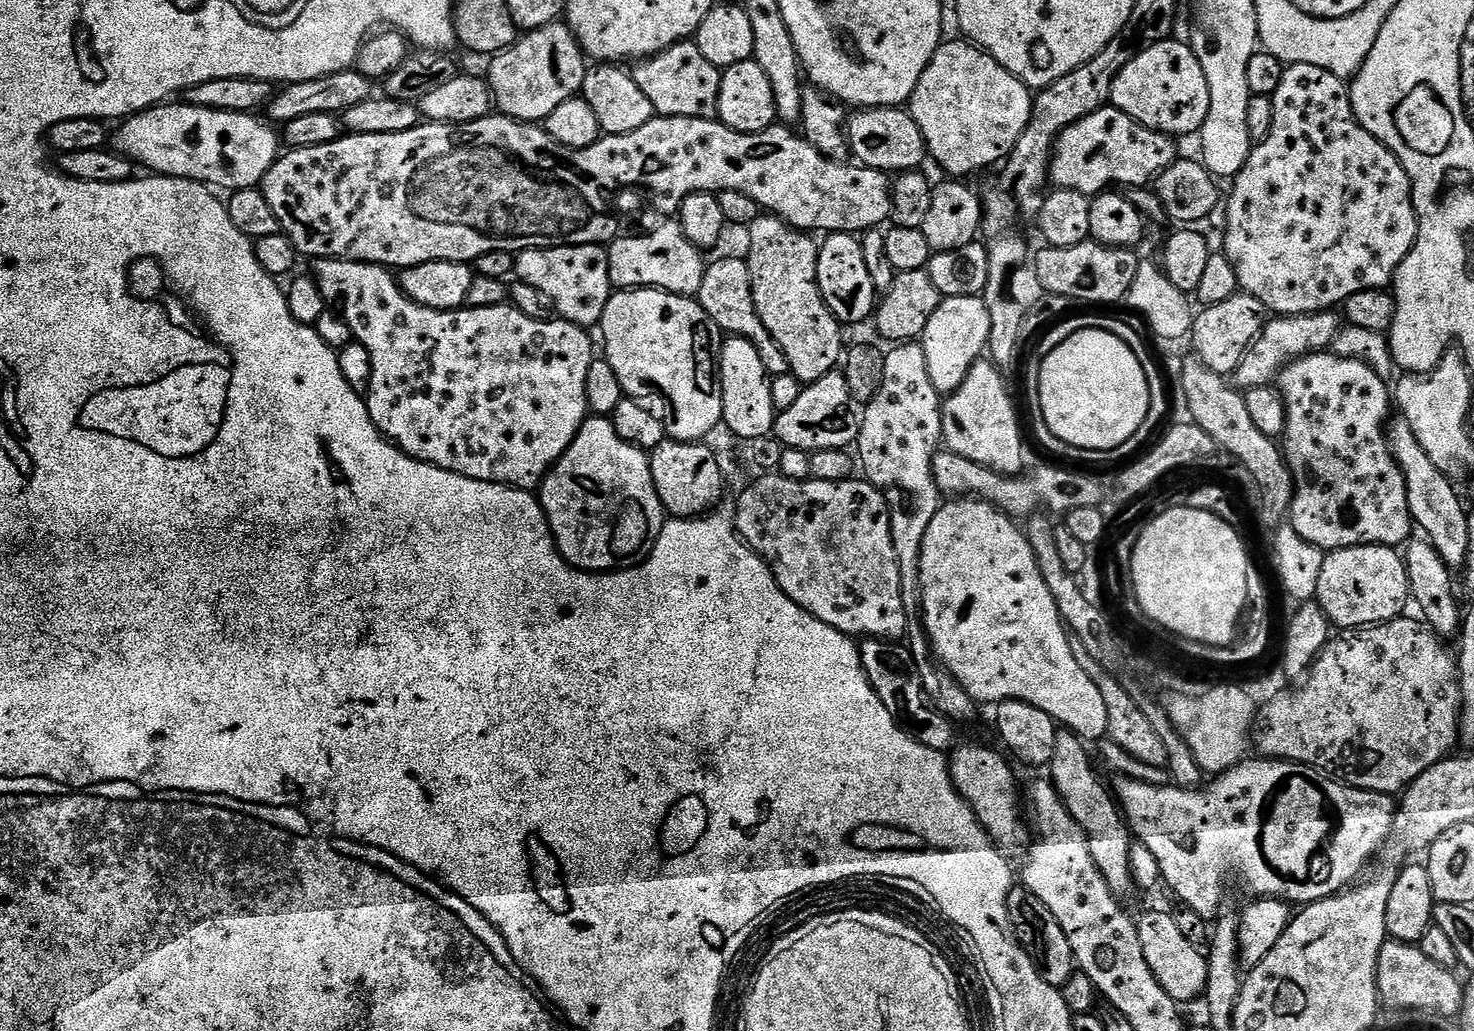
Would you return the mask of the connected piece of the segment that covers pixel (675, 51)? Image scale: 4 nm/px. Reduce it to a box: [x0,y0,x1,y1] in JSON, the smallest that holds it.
[634,39,721,119]

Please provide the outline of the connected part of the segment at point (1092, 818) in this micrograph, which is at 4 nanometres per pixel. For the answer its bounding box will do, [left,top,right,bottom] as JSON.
[1050,731,1134,894]

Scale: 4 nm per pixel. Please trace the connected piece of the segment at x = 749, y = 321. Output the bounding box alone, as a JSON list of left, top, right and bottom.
[698,256,789,376]

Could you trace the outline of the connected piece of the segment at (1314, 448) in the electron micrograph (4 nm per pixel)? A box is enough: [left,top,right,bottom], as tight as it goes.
[1278,350,1414,550]

